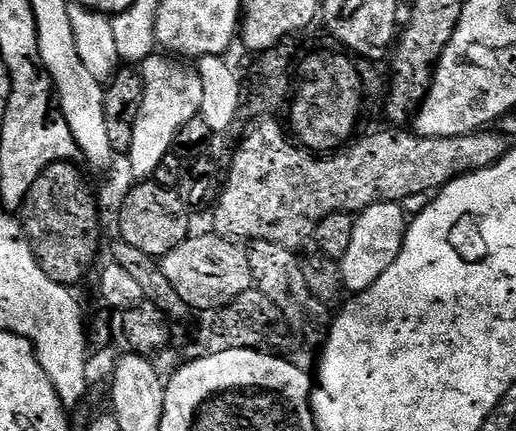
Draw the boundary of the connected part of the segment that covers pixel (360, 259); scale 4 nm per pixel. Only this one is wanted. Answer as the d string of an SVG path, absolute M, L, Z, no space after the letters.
M378 202L357 214L351 244L339 264L343 288L347 292L355 295L371 288L399 256L408 226L408 214L404 210L399 203Z

